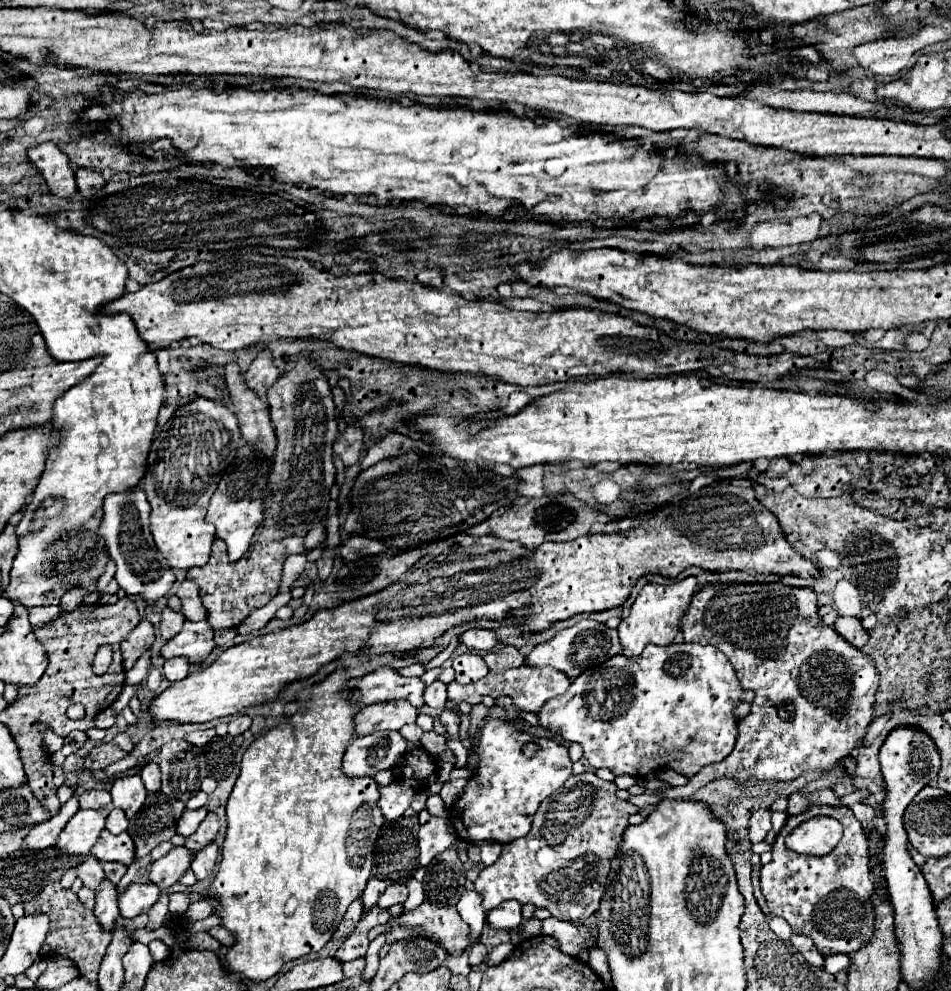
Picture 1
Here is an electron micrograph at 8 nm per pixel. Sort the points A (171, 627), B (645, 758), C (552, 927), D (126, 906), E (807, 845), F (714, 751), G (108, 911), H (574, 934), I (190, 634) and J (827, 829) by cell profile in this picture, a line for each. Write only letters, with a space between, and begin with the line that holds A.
A
B F
C H
D
E J
G
I

